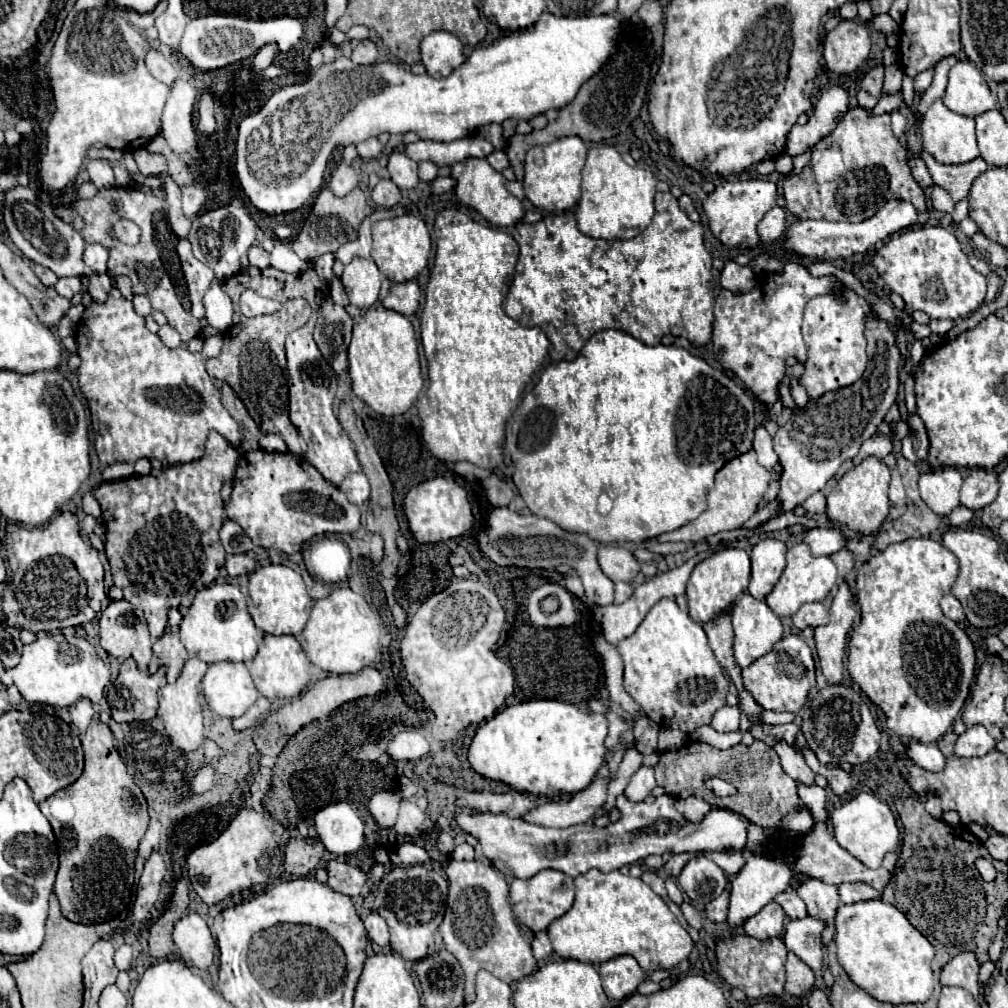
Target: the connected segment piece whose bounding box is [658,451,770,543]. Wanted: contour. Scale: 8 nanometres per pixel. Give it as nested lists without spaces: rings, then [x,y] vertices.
[[[748,451],[748,453],[728,461],[716,473],[716,485],[712,487],[712,491],[708,491],[708,511],[704,511],[704,515],[700,515],[700,519],[686,523],[684,527],[680,527],[676,531],[660,535],[658,541],[660,543],[664,543],[664,541],[696,543],[696,541],[702,541],[720,531],[734,531],[734,529],[742,527],[760,509],[760,503],[768,491],[768,483],[770,483],[770,471],[758,463],[754,451]]]

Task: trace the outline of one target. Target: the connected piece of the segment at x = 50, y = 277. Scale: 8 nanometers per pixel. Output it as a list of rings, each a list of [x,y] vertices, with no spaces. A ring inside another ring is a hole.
[[[34,265],[32,269],[34,269],[34,273],[36,273],[36,277],[40,279],[40,283],[42,283],[42,285],[46,285],[46,287],[54,287],[54,285],[58,283],[58,277],[56,277],[48,267]]]

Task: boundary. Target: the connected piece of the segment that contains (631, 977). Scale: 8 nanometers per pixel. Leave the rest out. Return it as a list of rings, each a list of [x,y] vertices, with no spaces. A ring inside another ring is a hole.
[[[620,955],[600,965],[602,987],[608,999],[624,999],[636,991],[636,987],[644,981],[646,973],[640,969],[634,957]]]

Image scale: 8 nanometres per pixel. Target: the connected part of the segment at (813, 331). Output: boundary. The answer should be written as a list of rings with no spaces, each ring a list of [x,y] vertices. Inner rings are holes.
[[[844,289],[842,293],[828,293],[810,299],[804,309],[802,335],[808,347],[808,359],[804,363],[804,373],[798,383],[808,391],[810,399],[818,399],[828,391],[838,391],[856,383],[866,367],[866,319],[874,317],[870,303],[860,297],[854,289]]]

